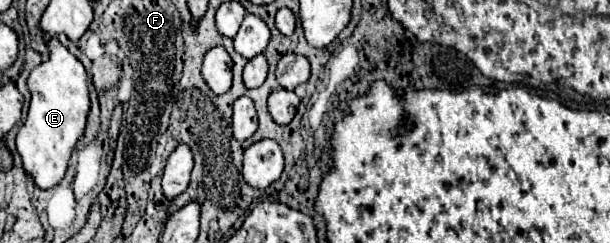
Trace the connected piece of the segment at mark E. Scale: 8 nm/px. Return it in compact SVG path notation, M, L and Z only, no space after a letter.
M55 38L47 44L47 48L49 60L33 68L27 78L31 102L27 120L17 132L17 152L23 162L23 170L41 190L53 188L63 180L69 158L83 136L87 114L91 110L87 72L83 64Z

